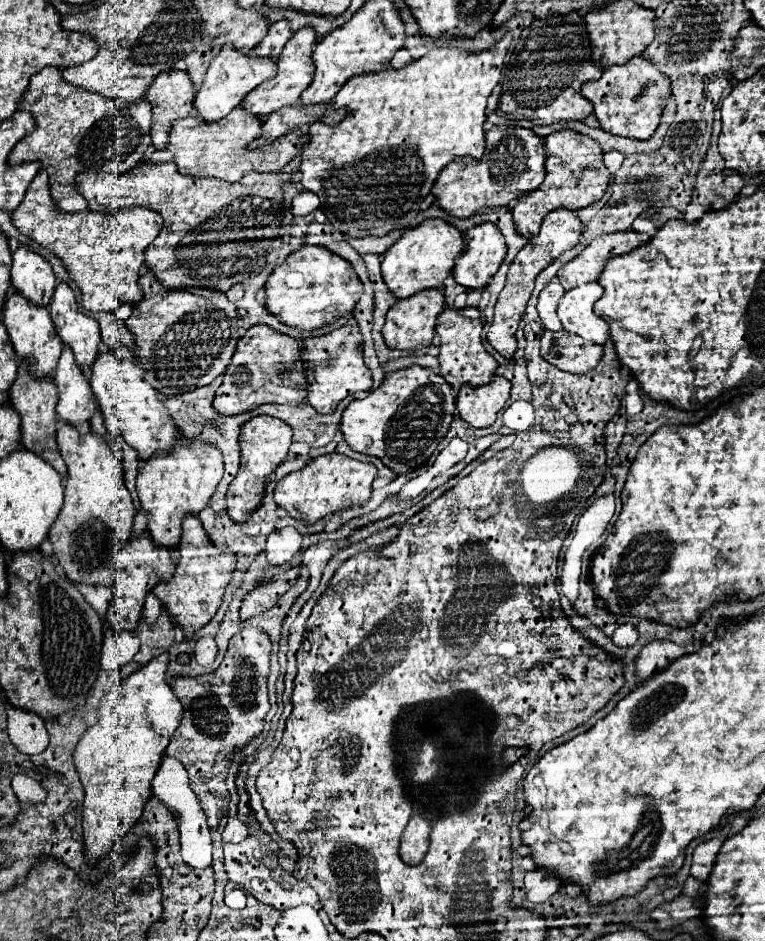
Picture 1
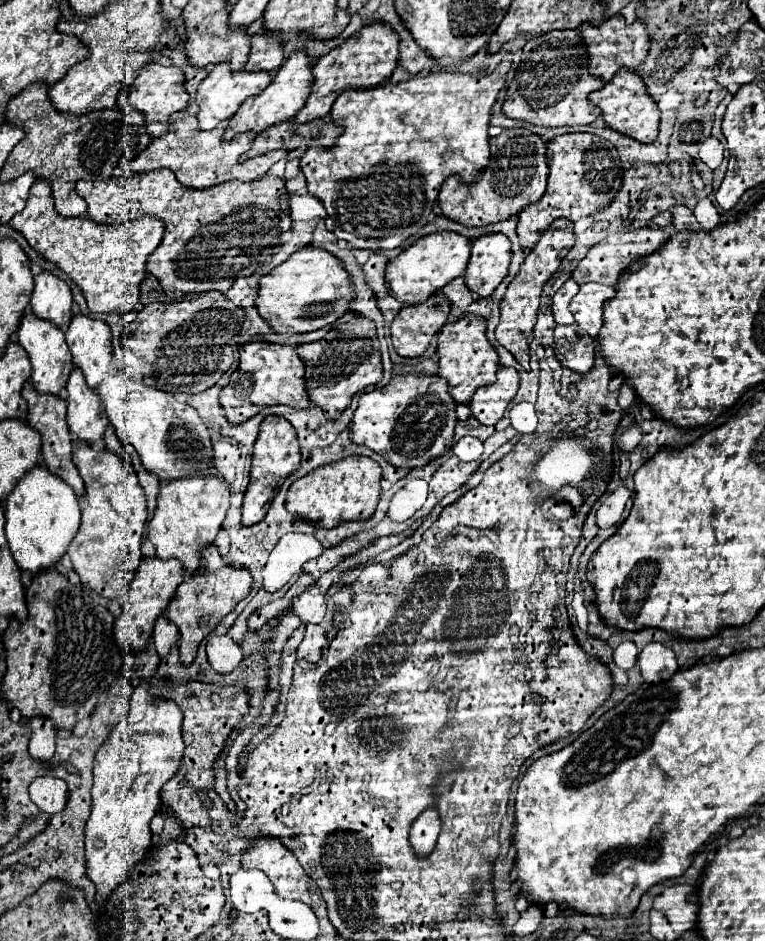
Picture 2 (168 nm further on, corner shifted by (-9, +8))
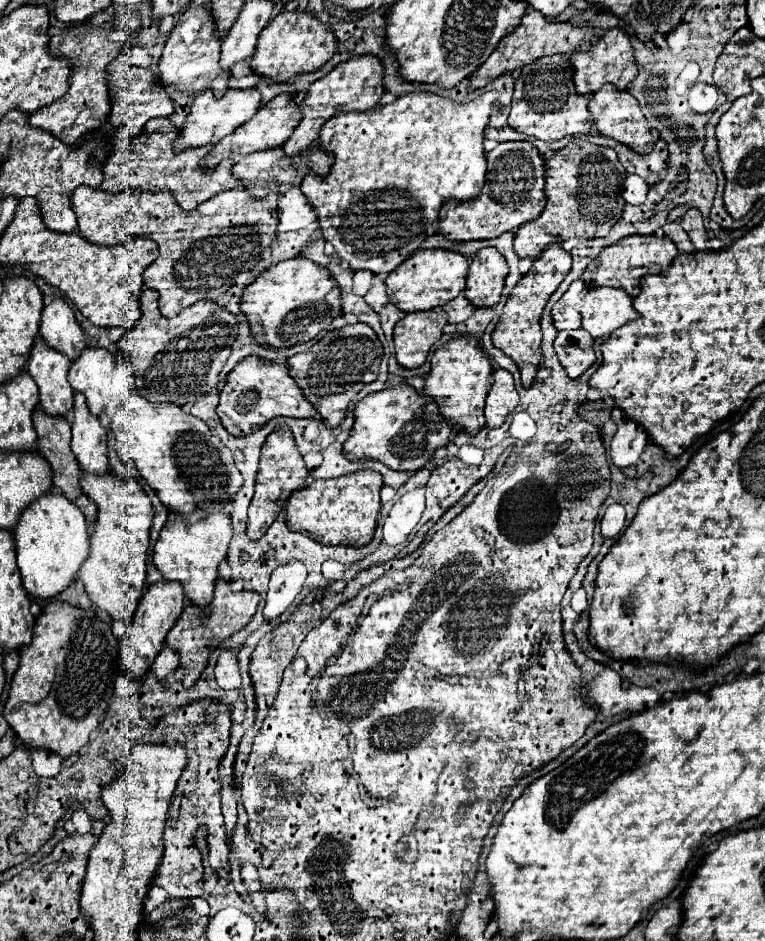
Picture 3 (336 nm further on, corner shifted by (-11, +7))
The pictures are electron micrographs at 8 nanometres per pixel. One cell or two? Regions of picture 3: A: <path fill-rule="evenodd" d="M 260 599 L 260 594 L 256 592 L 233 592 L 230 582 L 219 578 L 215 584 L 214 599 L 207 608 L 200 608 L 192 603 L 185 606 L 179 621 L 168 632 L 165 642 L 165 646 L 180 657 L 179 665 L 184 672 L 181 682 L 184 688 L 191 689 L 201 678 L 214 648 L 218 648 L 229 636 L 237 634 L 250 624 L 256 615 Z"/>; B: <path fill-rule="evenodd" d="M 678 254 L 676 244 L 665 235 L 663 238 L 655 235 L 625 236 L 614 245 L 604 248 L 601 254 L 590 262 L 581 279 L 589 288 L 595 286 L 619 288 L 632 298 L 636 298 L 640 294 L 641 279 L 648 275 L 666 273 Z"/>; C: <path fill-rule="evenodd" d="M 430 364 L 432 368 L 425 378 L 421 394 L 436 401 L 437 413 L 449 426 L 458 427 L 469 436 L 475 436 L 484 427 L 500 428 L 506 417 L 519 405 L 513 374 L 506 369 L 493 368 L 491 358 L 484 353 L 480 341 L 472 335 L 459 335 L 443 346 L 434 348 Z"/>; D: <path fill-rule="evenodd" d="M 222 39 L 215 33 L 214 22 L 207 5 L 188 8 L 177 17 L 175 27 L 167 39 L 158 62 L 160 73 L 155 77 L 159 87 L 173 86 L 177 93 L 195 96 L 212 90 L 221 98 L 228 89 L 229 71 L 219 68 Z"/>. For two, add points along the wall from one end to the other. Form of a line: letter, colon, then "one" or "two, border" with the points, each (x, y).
A: one
B: one
C: two, border (494, 368), (491, 372), (492, 383), (484, 400), (483, 414), (485, 426)
D: one

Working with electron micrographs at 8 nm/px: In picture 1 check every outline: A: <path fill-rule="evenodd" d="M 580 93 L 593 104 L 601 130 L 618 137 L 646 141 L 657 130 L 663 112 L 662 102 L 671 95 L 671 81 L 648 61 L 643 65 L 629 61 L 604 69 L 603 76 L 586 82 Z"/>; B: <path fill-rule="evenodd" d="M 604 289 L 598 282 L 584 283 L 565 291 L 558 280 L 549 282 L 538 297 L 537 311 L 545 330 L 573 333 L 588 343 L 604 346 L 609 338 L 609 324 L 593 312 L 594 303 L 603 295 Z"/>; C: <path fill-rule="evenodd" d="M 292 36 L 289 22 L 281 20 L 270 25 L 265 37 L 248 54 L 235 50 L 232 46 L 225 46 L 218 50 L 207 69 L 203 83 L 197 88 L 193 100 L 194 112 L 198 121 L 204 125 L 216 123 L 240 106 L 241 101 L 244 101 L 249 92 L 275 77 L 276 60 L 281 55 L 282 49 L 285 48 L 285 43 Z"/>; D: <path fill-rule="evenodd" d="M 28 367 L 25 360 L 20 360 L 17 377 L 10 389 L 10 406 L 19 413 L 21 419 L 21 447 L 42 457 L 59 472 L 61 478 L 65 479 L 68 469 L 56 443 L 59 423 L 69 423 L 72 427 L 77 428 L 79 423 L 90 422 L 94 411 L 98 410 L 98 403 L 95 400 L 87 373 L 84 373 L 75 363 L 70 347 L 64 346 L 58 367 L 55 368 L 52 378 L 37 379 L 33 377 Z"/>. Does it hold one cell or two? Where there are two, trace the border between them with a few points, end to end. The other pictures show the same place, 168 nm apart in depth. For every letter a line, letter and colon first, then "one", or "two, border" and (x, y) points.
A: one
B: two, border (566, 291), (557, 301), (556, 307), (556, 315), (563, 329)
C: two, border (248, 54), (255, 57), (272, 57), (276, 59)
D: two, border (52, 378), (52, 383), (58, 393), (55, 413), (59, 422)

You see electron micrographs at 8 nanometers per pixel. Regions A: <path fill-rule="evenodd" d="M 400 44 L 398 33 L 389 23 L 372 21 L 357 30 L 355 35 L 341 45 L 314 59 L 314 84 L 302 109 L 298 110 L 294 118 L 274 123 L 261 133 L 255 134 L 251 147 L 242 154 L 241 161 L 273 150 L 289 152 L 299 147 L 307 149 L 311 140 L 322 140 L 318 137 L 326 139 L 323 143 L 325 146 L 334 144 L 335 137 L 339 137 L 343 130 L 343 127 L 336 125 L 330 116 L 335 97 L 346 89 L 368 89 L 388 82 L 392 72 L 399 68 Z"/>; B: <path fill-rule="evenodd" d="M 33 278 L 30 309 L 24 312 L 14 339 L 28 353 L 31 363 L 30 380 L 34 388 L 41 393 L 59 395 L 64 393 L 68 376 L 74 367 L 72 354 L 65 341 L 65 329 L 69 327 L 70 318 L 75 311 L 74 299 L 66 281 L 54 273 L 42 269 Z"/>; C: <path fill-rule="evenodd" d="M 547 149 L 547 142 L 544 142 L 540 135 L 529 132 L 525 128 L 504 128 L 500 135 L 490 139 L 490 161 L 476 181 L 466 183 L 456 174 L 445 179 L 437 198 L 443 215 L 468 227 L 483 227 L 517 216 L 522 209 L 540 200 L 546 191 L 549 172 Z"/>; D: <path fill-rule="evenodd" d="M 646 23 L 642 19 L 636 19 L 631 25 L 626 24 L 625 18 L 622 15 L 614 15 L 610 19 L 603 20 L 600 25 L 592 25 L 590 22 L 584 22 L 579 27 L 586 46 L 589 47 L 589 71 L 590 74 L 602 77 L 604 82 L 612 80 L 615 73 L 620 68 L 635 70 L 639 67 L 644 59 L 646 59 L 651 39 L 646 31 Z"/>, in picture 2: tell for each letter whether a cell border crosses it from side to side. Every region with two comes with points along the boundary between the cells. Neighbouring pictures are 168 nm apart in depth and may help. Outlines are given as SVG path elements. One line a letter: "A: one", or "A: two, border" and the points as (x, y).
A: two, border (329, 115), (305, 122), (292, 120)
B: two, border (29, 309), (37, 316), (53, 322), (64, 330)
C: one
D: one

